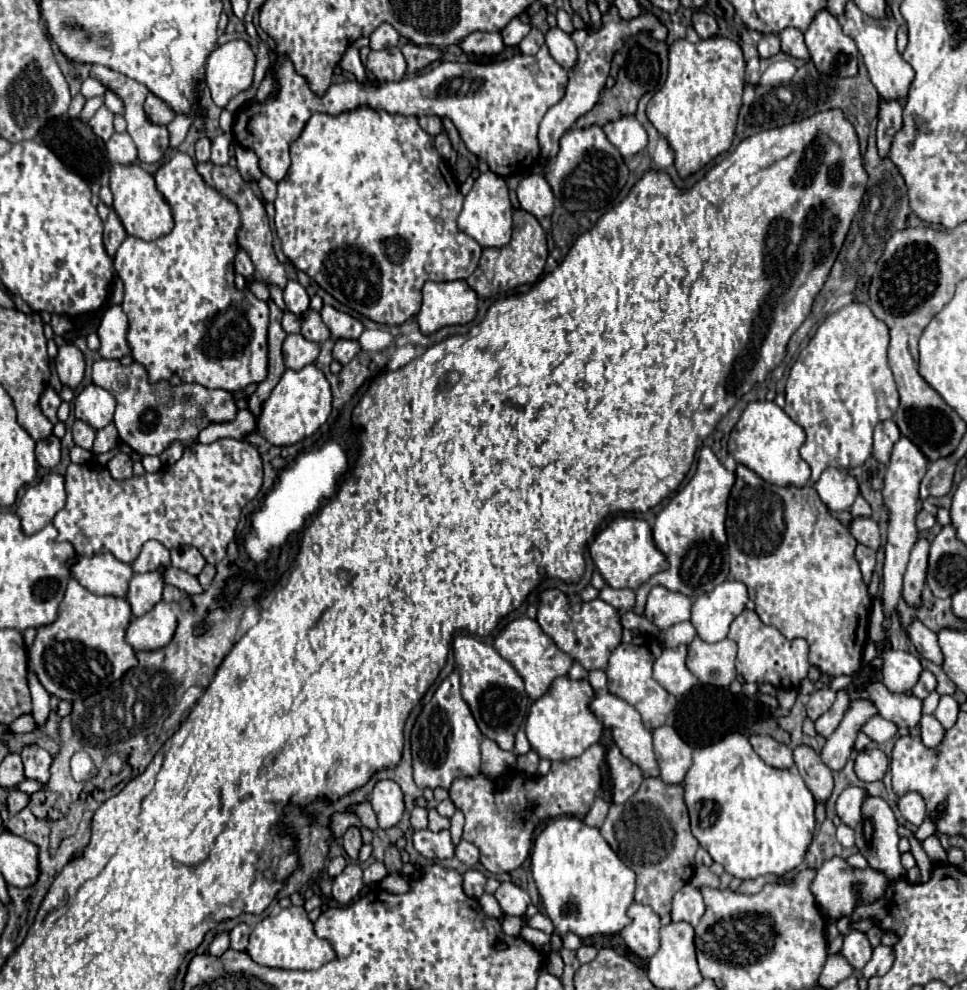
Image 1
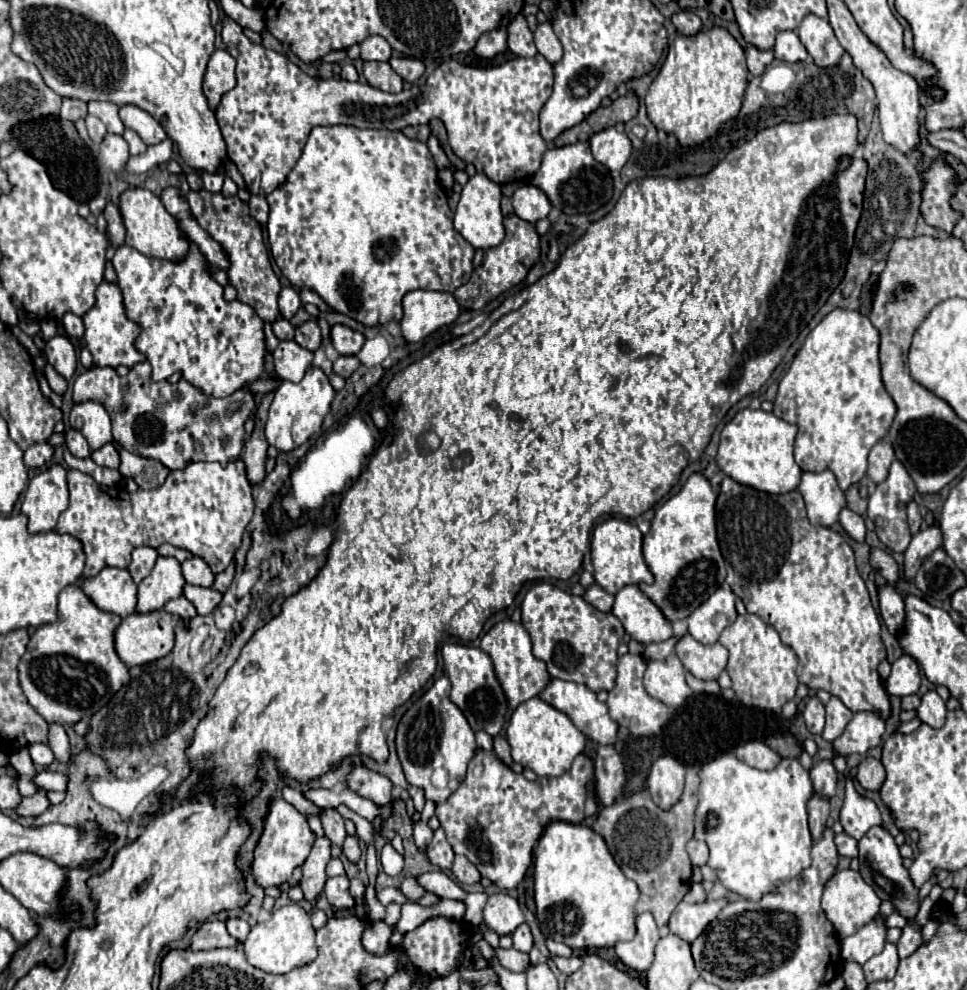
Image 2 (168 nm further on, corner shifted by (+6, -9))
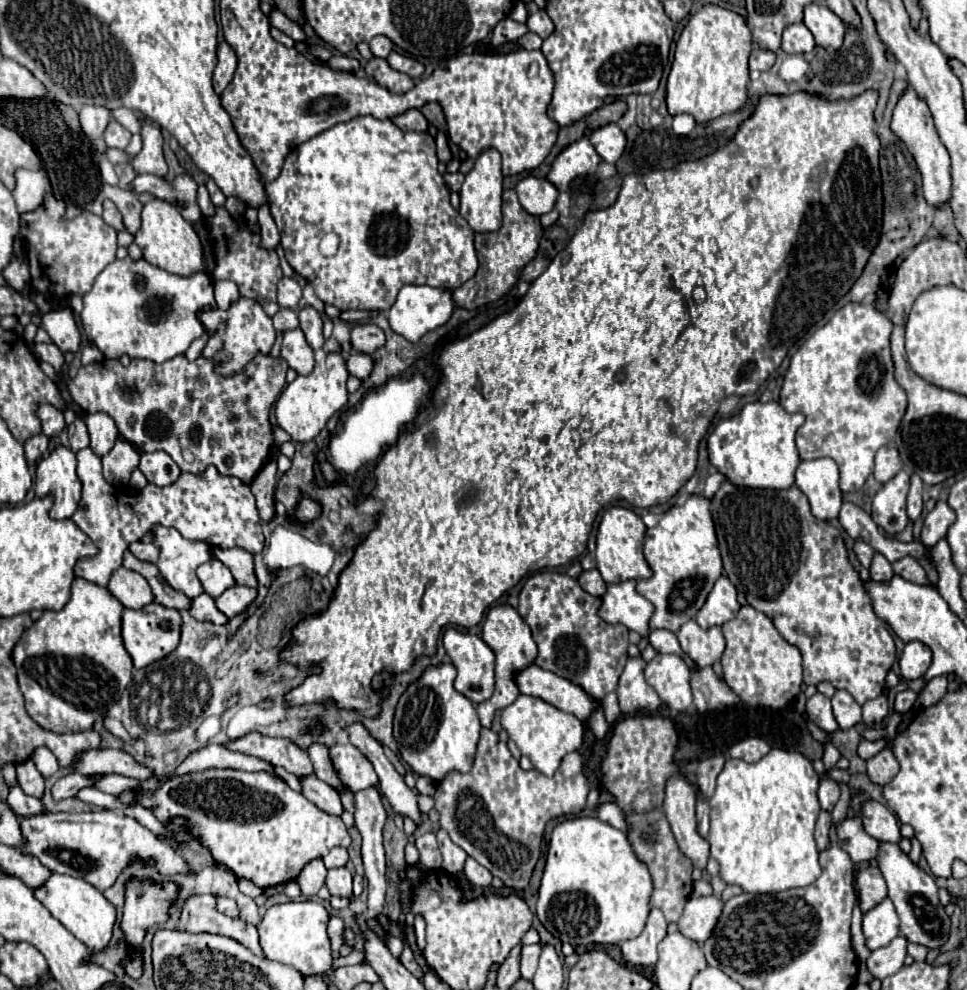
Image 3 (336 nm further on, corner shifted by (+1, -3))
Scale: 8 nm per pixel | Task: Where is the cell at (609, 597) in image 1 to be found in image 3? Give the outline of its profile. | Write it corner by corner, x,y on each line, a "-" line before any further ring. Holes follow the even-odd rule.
587,570
587,572
583,572
577,582
579,582
581,588
583,588
585,592
589,592
591,596
603,596
605,590
607,590
607,584
603,582
603,578
601,578
601,574
599,574
597,570

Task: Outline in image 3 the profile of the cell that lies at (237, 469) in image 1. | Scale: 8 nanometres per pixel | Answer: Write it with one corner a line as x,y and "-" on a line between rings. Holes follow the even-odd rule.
91,448
79,450
75,456
77,476
83,484
83,492
71,520
99,548
97,556
77,562
75,576
85,578
97,586
107,586
111,572
123,564
123,554
129,544
153,532
155,526
171,526
189,540
209,542
223,550
243,548
251,554
263,550
261,518
255,506
255,496
249,484
243,480
235,476
223,476
215,466
207,466
201,474
183,472
173,484
163,488
147,484
143,490
119,490
119,486
113,486
103,478
99,464
101,458

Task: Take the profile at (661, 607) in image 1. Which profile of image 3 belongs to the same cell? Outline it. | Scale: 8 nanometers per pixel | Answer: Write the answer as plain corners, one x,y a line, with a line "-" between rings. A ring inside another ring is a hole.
635,580
609,584
601,602
599,616
603,616
603,620
609,624
625,624
629,630
649,636
649,620
655,612
655,606
635,590

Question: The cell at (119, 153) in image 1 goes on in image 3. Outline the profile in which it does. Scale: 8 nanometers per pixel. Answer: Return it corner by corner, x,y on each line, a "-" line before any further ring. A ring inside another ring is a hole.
109,122
107,130
105,130
105,142
109,148
119,148
119,150
125,150
129,140
131,140
131,132
125,130
119,122

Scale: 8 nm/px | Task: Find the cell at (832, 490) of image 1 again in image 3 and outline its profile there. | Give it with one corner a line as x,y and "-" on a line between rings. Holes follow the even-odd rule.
831,458
803,460
797,468
795,484
809,498
811,512
817,520
839,516
843,494
839,488
839,468

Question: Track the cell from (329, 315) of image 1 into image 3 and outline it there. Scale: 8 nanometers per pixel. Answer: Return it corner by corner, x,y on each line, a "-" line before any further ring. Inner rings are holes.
355,324
351,328
353,350
363,352
363,354
373,354
383,344
385,344
385,334
375,324

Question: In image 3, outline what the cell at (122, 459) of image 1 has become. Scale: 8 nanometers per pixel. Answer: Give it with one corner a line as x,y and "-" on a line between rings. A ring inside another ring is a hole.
143,452
139,458
139,470
151,484
169,486
179,478
179,466
167,452

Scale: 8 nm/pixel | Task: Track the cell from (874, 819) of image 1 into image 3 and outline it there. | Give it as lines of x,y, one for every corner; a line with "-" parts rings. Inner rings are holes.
893,842
879,844
877,866
887,882
889,898
897,908
897,914
901,920
901,926
899,926
901,934
909,942
917,942
917,944
923,944
927,948
943,948
947,938
949,938
951,920
945,914
945,908
941,906
941,902
937,898
935,880
929,874
925,874
905,852
901,852
899,844
893,844

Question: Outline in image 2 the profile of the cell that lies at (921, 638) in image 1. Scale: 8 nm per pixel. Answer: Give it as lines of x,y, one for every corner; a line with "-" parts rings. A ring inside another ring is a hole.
884,584
878,586
878,604
880,604
880,614
888,626
888,630
898,636
898,632
904,626
904,600
902,596
894,590
894,586

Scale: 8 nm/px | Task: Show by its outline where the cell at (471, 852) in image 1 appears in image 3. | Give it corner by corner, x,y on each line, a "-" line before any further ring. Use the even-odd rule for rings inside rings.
467,858
465,868
463,868
463,874
465,874
467,880
469,880
471,884
475,884
475,886
489,886
491,880
493,880
491,872
489,872
487,868
483,868
483,866
481,866
477,860
473,860
473,858

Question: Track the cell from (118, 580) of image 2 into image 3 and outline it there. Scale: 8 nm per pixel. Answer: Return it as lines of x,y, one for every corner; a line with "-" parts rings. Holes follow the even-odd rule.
117,568
111,574
111,580
107,584
107,590
125,606
125,608
143,608
145,604
149,604
153,600
151,596
151,588
147,584
147,580
127,568

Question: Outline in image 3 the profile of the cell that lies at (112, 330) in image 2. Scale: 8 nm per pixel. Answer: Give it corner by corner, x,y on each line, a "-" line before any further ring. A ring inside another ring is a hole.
127,256
125,260
111,262
95,278
91,292
83,296
81,324
105,358
121,358
127,354
129,358
163,362
183,354
189,344
203,334
197,312
205,304
215,304
209,274
199,272
183,278
151,266
145,260
135,262
-
135,276
145,278
145,290
135,288

